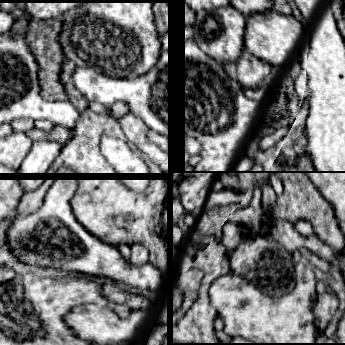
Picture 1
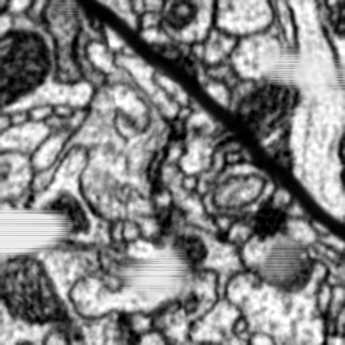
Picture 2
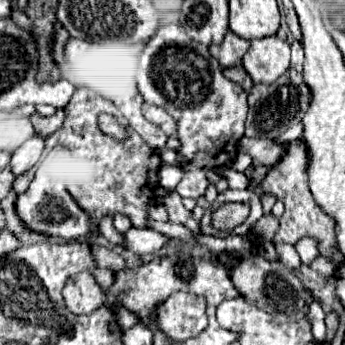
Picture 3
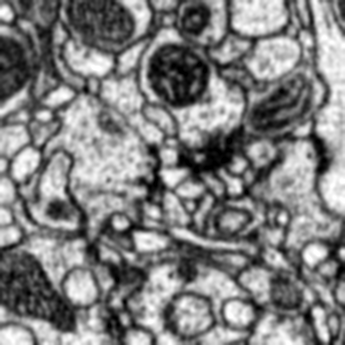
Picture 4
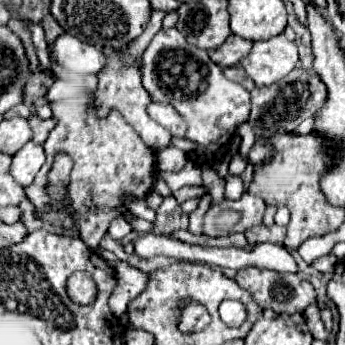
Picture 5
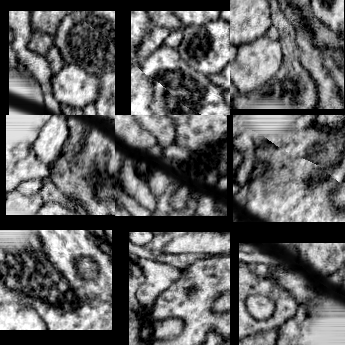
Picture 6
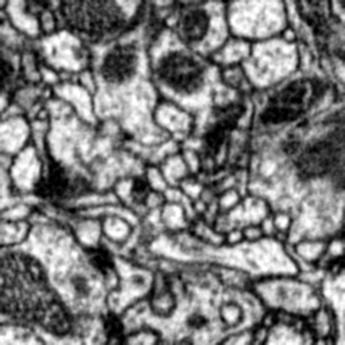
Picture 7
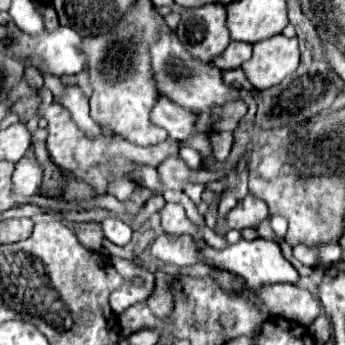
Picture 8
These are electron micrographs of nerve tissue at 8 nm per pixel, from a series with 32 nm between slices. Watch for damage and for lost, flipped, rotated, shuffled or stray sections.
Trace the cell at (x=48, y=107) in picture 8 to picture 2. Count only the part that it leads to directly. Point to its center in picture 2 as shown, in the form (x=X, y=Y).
(x=114, y=183)

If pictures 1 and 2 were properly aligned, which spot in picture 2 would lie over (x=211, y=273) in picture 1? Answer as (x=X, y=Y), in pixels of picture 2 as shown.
(x=225, y=272)

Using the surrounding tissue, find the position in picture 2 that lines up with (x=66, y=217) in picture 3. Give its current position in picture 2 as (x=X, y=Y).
(x=80, y=222)

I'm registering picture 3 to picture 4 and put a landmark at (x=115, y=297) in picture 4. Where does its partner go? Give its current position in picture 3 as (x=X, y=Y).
(x=115, y=299)

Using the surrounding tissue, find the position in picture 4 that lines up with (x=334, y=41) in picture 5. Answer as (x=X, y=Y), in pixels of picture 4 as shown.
(x=338, y=38)

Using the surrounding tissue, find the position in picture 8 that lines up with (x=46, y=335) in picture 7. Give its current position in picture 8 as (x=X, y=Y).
(x=50, y=332)

